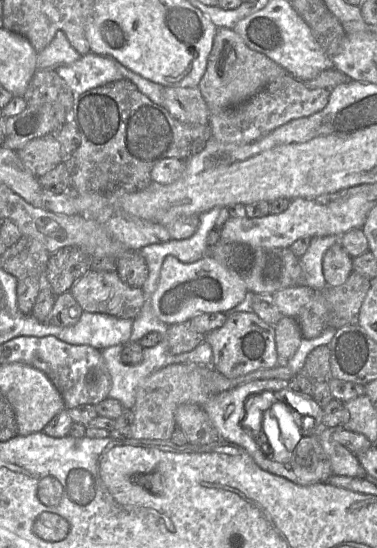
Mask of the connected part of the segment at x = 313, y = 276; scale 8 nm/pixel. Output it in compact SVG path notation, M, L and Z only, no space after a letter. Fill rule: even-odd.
M323 236L311 238L306 253L300 257L300 263L305 276L305 286L314 291L320 291L327 287L323 274L323 257L327 250L339 243L339 236Z

